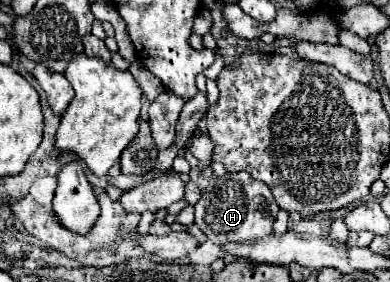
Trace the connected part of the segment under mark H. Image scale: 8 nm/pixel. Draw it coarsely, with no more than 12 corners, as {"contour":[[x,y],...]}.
{"contour":[[249,173],[213,177],[195,225],[215,243],[273,233],[279,207]]}

